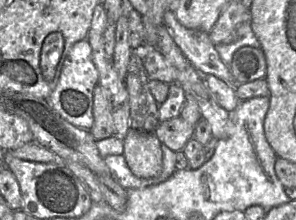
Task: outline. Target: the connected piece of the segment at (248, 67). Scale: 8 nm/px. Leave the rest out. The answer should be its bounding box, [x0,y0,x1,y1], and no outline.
[229,46,267,84]

